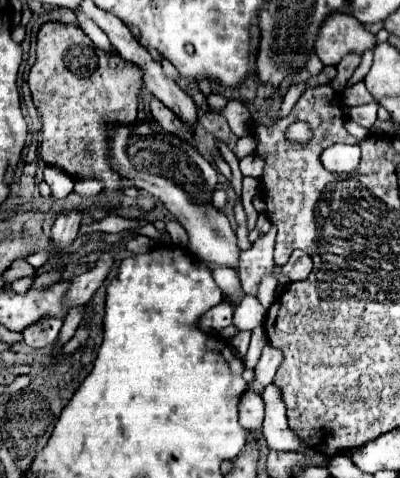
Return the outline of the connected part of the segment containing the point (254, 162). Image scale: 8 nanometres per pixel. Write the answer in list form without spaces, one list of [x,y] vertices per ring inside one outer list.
[[[252,152],[250,156],[244,156],[240,160],[240,170],[244,176],[252,176],[252,178],[260,178],[264,172],[264,158],[258,152]]]

